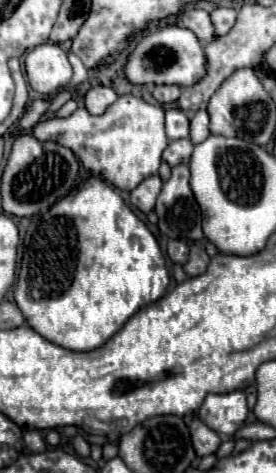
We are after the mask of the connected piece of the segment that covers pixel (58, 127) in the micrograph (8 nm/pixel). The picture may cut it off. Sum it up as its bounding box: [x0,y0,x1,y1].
[31,95,169,191]

